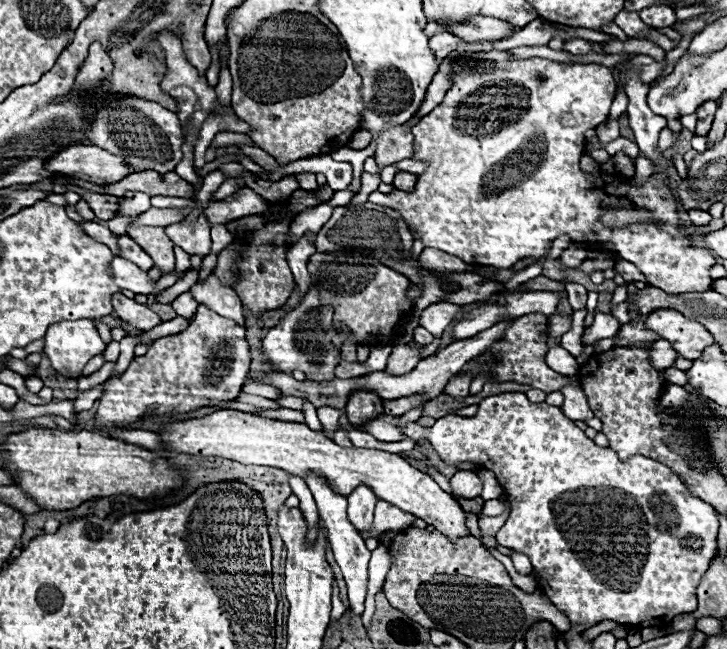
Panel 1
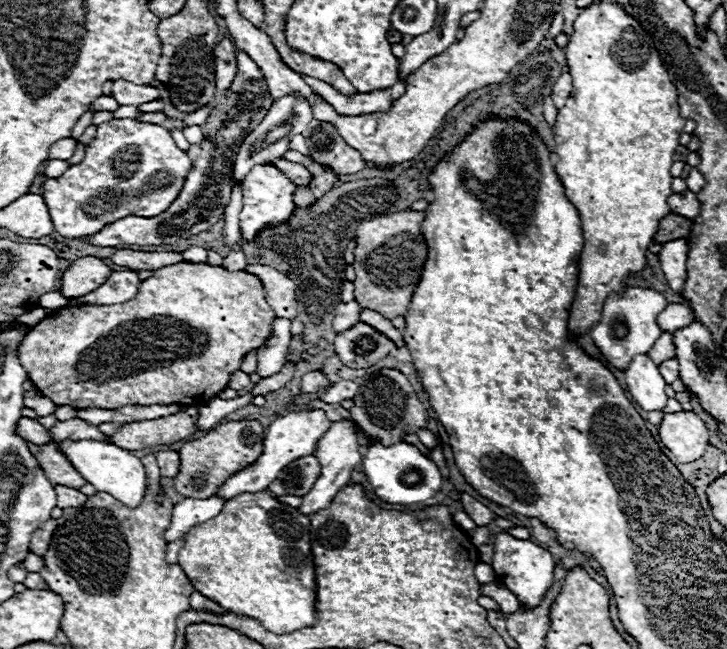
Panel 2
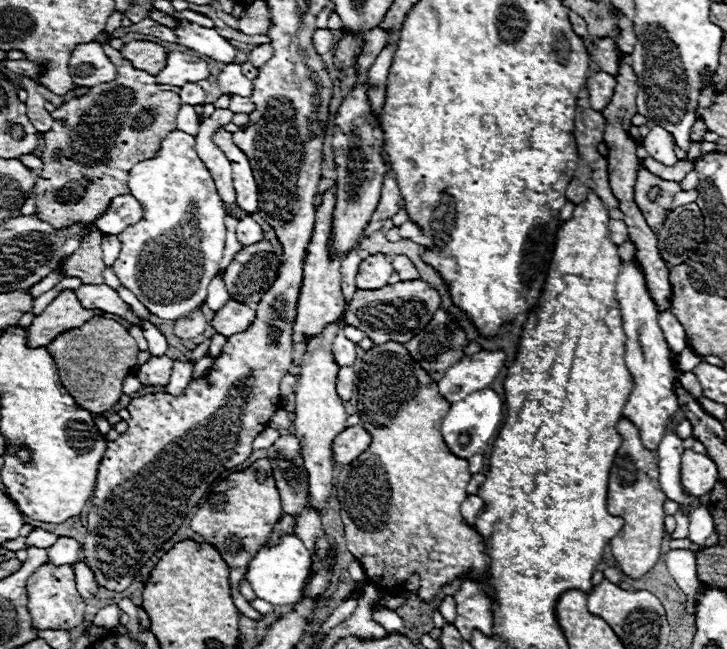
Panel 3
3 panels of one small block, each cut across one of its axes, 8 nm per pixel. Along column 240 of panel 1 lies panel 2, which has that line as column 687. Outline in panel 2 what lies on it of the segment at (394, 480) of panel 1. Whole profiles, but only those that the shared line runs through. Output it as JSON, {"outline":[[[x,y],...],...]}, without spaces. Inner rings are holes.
{"outline":[[[686,410],[664,414],[658,436],[682,464],[698,460],[708,448],[708,428],[694,412]]]}

